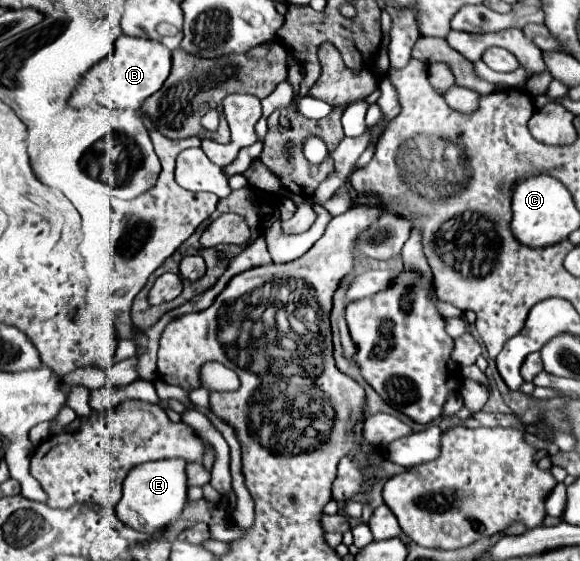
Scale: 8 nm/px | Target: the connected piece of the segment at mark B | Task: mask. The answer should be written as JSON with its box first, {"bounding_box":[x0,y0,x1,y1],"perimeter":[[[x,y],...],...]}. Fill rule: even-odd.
{"bounding_box":[70,35,172,109],"perimeter":[[[120,35],[112,55],[104,59],[104,63],[98,63],[84,75],[80,81],[80,87],[70,99],[72,107],[90,107],[90,105],[104,105],[104,107],[118,107],[118,109],[140,109],[146,97],[154,95],[166,77],[170,75],[172,59],[170,49],[166,49],[162,43],[142,37],[130,37]],[[90,95],[90,97],[88,97]]]}

